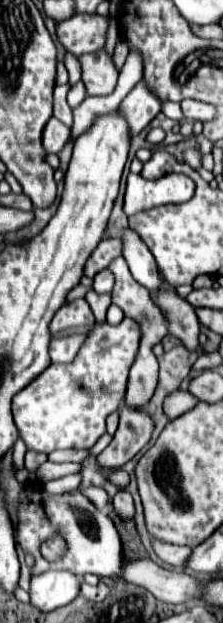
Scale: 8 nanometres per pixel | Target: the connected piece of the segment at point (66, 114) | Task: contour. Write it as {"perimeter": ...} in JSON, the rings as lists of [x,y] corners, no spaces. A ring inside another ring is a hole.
{"perimeter":[[[70,84],[54,88],[54,116],[58,120],[62,120],[66,126],[72,126],[72,108],[66,102],[68,88],[70,88]]]}

